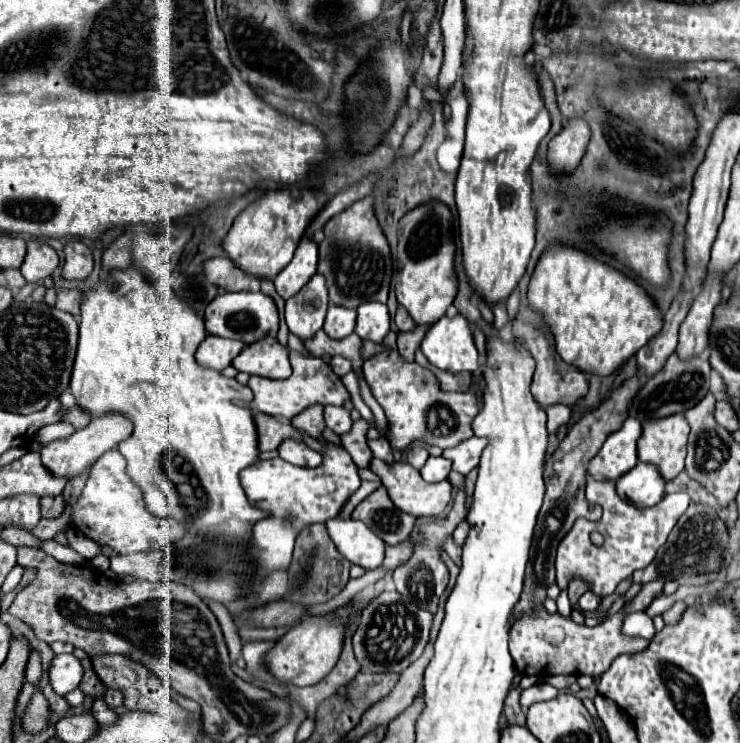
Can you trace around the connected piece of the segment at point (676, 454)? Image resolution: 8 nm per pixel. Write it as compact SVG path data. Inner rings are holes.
M671 414L669 418L649 420L643 422L643 434L639 438L639 460L651 462L659 466L659 472L665 480L675 478L685 468L685 454L687 454L687 434L689 424L685 420L685 414Z

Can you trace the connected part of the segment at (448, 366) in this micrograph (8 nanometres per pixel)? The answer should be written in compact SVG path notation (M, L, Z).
M455 314L453 318L439 318L425 334L421 350L427 360L441 370L479 370L479 354L473 342L469 322L463 314Z

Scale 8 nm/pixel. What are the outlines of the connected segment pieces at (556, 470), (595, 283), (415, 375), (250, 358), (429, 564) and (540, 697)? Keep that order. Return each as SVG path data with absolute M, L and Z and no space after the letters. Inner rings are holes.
M635 374L633 378L627 378L619 388L615 388L607 400L601 402L599 408L587 412L577 424L573 424L567 432L567 436L561 440L559 448L547 458L545 466L543 466L543 478L545 478L545 498L543 498L543 508L539 512L537 518L537 526L535 526L535 534L533 534L533 544L531 544L531 556L527 562L527 570L525 570L525 586L521 592L521 598L517 602L517 606L513 608L511 614L511 622L519 620L521 614L533 610L535 606L543 606L547 600L547 586L555 582L555 550L557 544L563 540L563 536L571 530L573 522L577 518L583 518L589 510L589 504L585 500L585 472L587 472L587 464L589 458L593 458L593 454L597 454L597 450L601 448L601 444L605 442L605 438L621 428L621 422L625 422L627 418L627 410L633 402L633 398L637 396L641 388L641 378L639 374Z
M551 244L543 250L527 298L529 306L545 316L559 356L585 374L609 376L663 326L663 312L645 288L617 268L571 246Z
M389 332L383 338L383 346L387 350L377 352L363 364L365 380L371 388L371 394L385 410L389 422L389 442L391 448L403 452L411 442L423 440L431 446L451 448L473 436L471 422L477 416L481 404L475 400L475 388L469 392L445 392L439 388L437 378L431 370L421 368L415 362L405 362L397 352L397 334Z
M265 336L261 342L245 346L245 350L233 360L233 366L251 376L265 376L273 380L287 378L291 374L289 348L279 344L277 338Z
M461 490L461 492L455 494L453 506L451 506L451 512L449 512L447 518L435 520L435 522L427 522L425 526L421 526L421 534L423 534L425 540L423 540L423 542L417 542L417 544L415 544L415 552L413 552L413 556L409 558L409 562L393 572L393 580L395 580L397 592L399 592L401 596L409 596L409 594L411 594L411 596L417 600L419 608L431 612L433 616L435 616L435 612L437 612L439 598L441 598L441 594L443 594L443 590L445 590L445 586L447 586L447 582L449 582L449 572L447 572L447 566L445 566L445 564L441 562L441 558L439 558L439 548L441 548L443 540L453 534L453 530L457 528L457 524L465 520L465 516L467 516L465 492Z
M547 682L535 684L535 686L527 688L527 690L523 690L523 694L521 694L521 708L523 708L523 712L527 712L527 708L529 708L531 704L543 702L543 700L551 700L551 698L555 698L557 694L559 694L559 690L553 688L551 684L547 684Z

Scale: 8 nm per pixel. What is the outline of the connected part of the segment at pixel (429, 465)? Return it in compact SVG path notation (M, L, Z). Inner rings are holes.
M429 456L429 460L421 468L421 476L425 482L441 482L449 476L449 472L451 472L451 462L443 456L441 458Z

